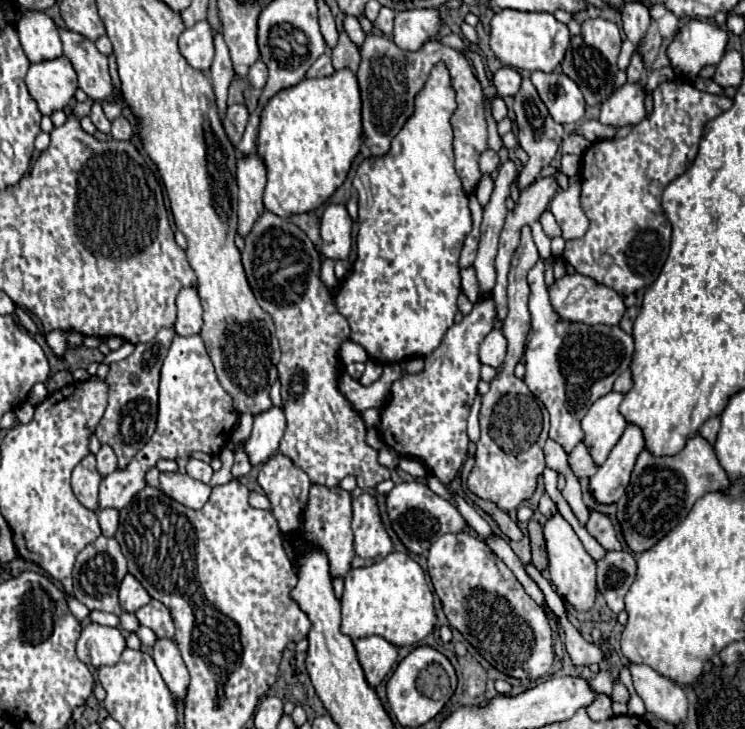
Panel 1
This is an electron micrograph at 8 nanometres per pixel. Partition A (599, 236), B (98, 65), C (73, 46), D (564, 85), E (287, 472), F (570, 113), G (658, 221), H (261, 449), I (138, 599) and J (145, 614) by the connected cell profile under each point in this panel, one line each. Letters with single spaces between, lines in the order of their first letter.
A G
B C
D F
E
H
I
J

